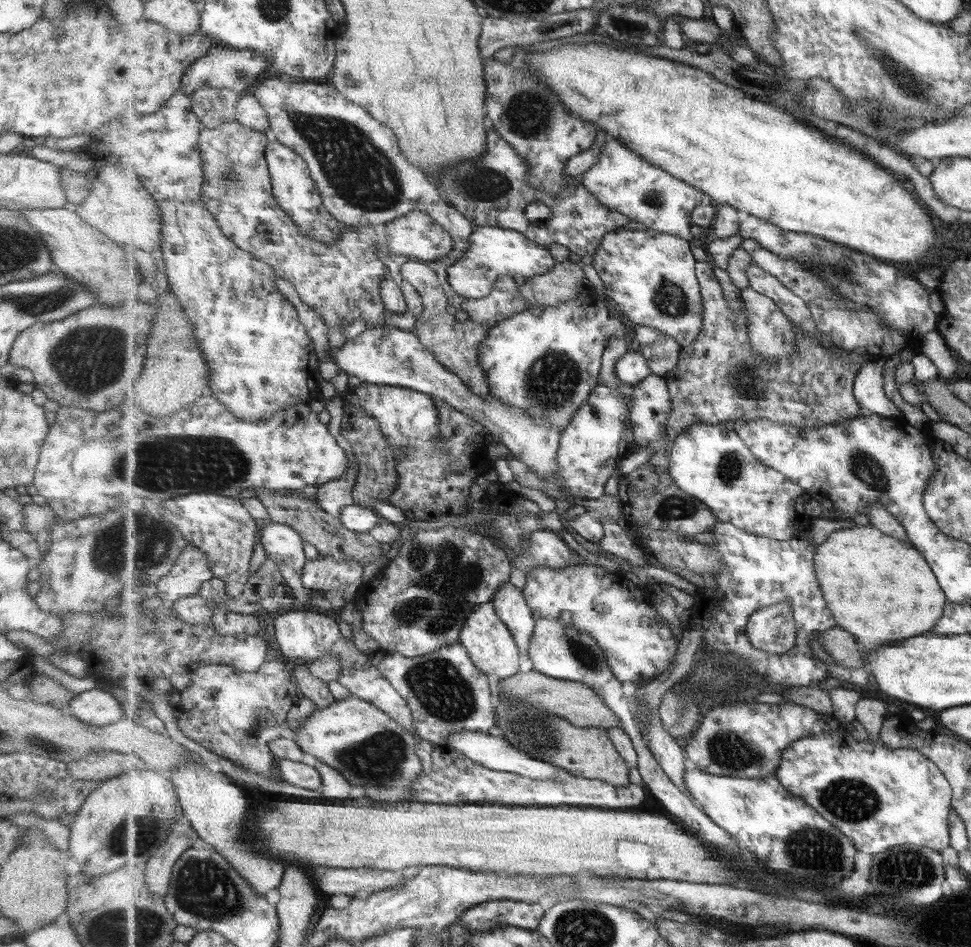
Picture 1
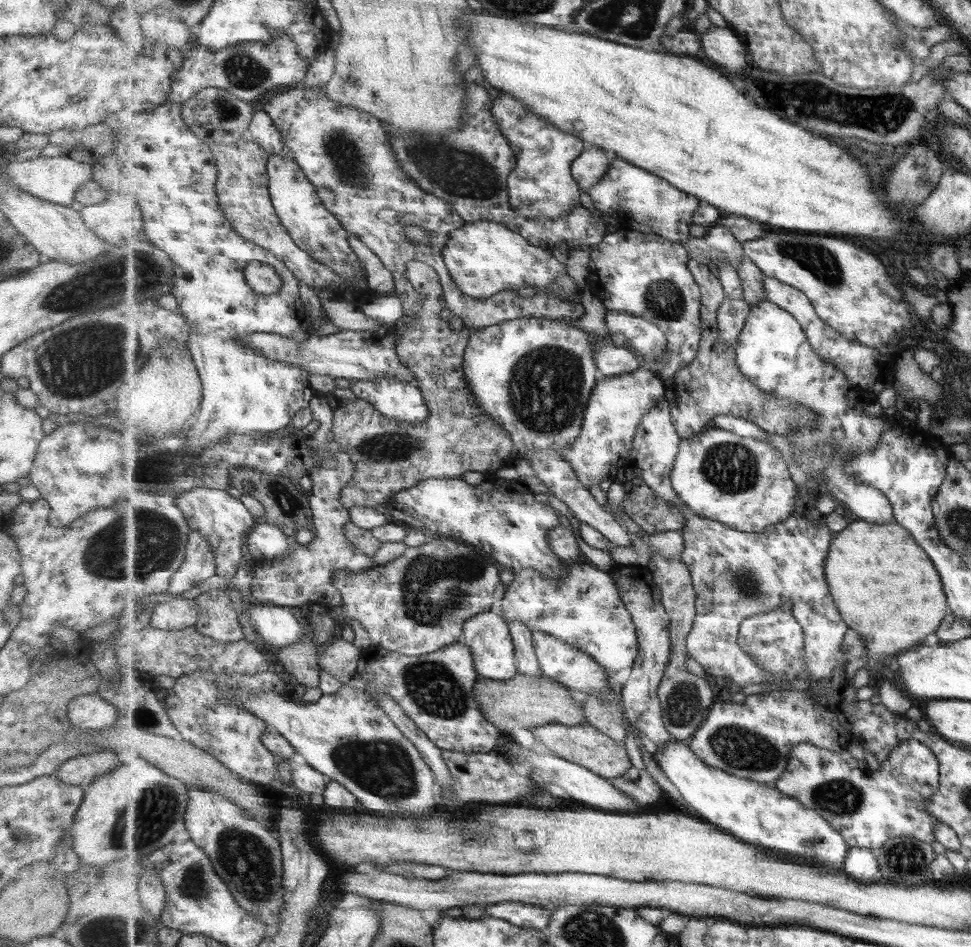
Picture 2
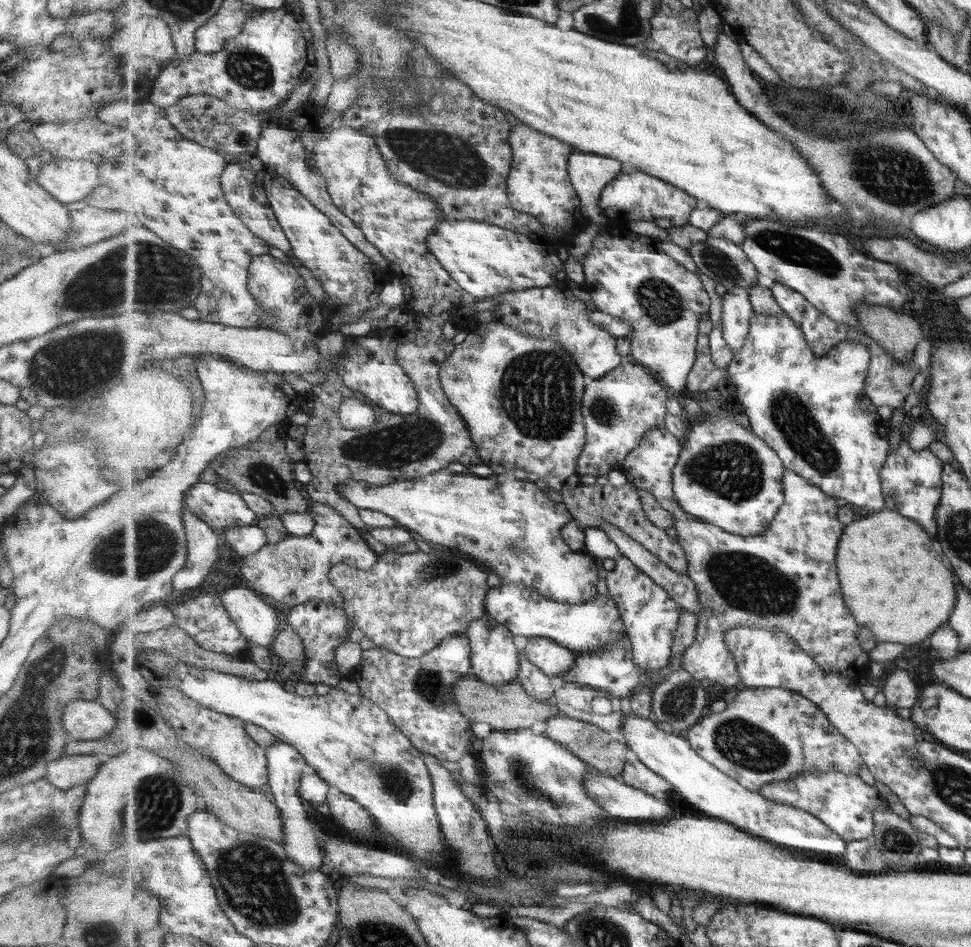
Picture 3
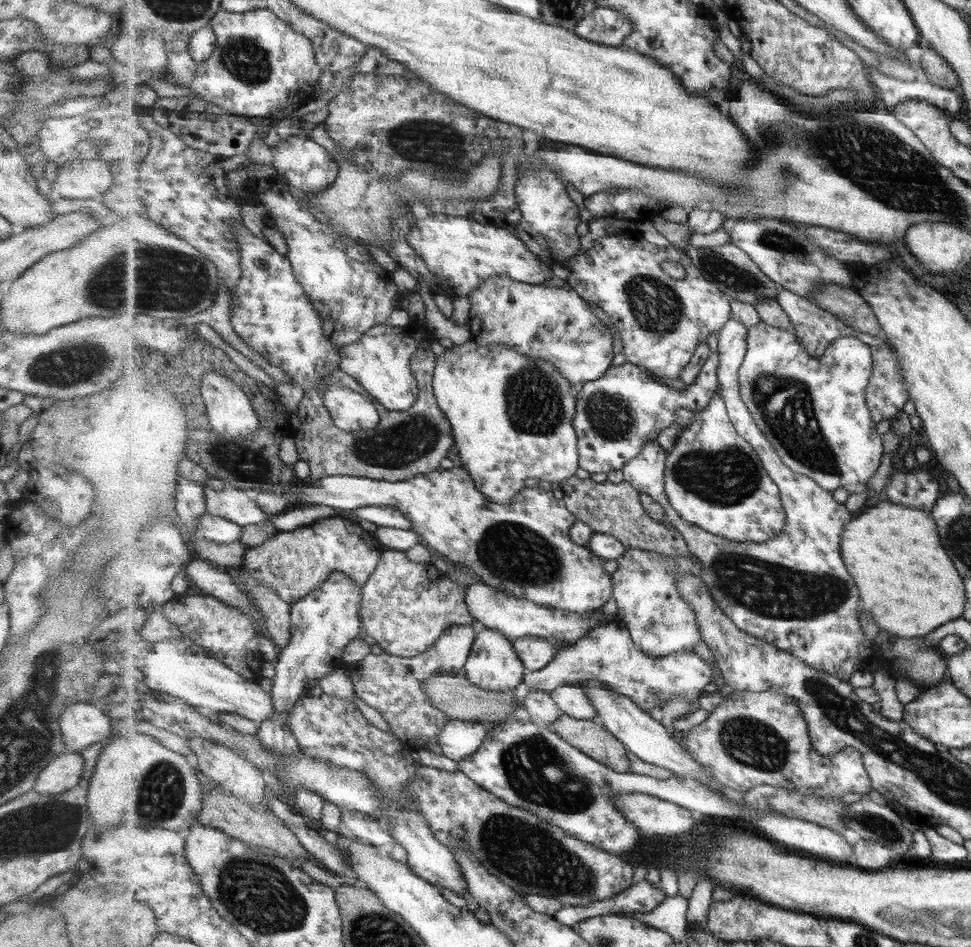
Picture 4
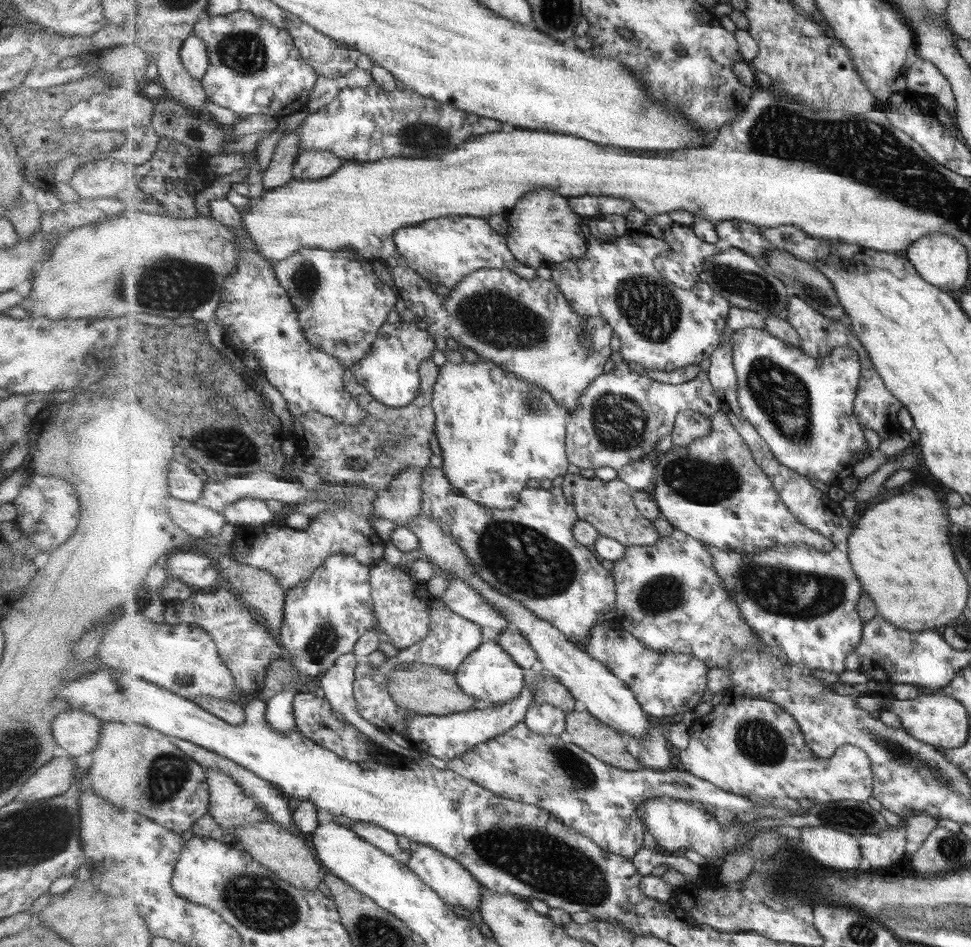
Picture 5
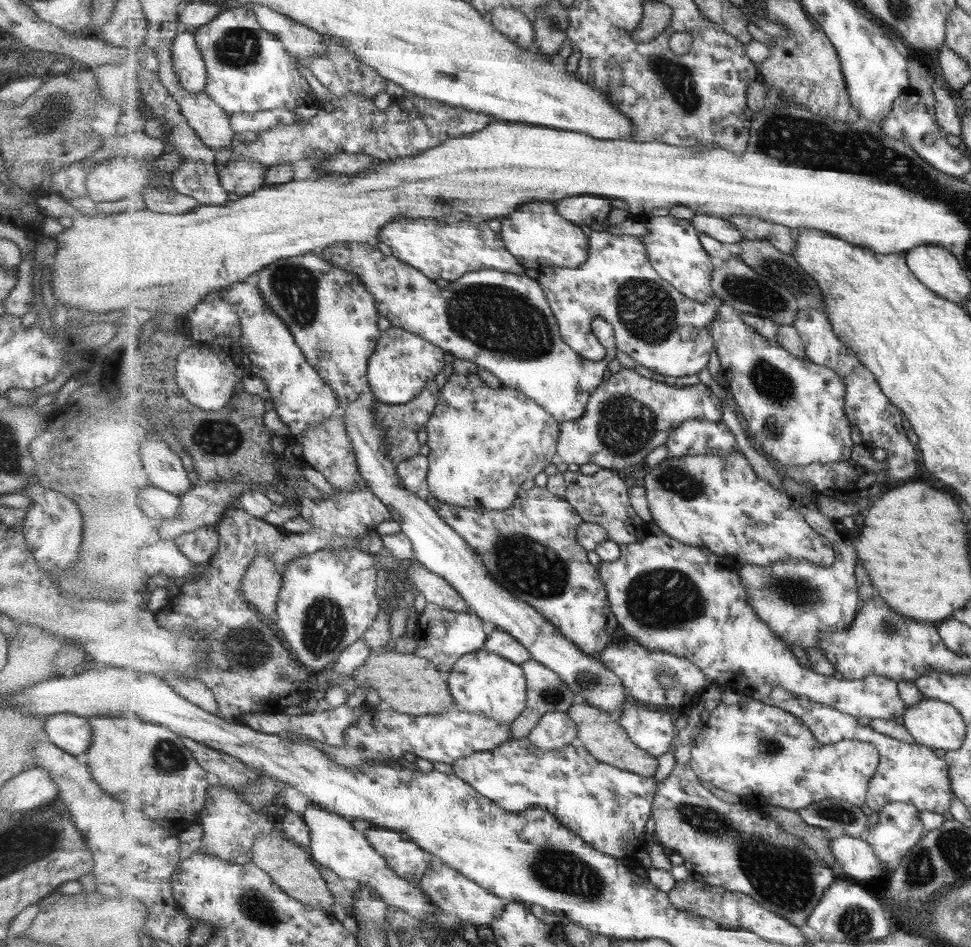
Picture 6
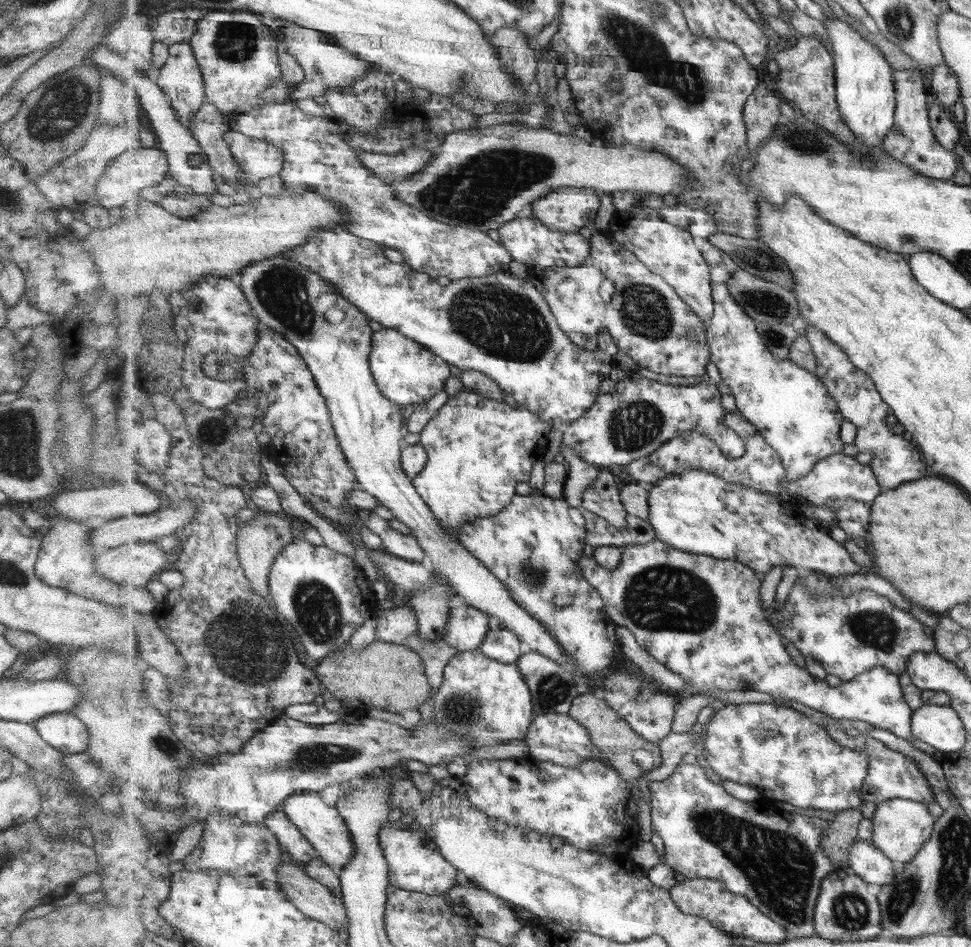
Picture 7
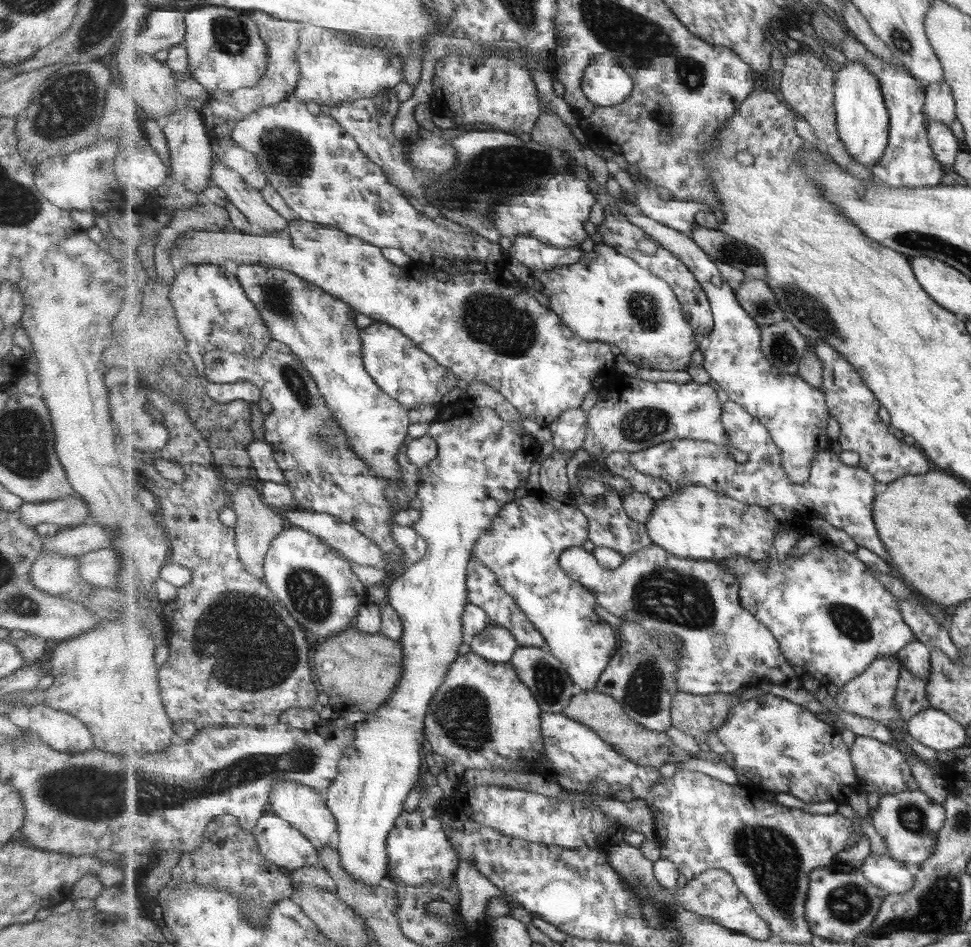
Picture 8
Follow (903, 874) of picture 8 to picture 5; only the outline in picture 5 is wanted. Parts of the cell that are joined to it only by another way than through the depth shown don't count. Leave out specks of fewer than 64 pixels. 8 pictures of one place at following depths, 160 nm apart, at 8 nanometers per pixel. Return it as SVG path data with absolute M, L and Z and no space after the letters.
M806 826L799 831L801 848L821 866L845 872L862 872L866 867L857 836L831 827Z

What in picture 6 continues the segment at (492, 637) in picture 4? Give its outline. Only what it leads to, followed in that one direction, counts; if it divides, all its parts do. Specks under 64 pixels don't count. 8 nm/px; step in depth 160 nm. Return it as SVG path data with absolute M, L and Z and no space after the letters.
M486 648L462 656L447 679L458 711L491 717L501 725L512 725L528 705L528 682L522 665Z

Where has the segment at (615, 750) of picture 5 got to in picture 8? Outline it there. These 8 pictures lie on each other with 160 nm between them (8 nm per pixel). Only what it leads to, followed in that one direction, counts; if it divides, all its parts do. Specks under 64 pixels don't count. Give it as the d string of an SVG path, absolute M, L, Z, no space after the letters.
M597 690L579 692L571 698L569 706L563 709L562 714L573 717L573 720L594 729L607 744L611 744L617 752L622 753L623 756L627 756L629 760L635 761L637 764L659 768L659 766L669 764L669 762L685 762L693 757L689 752L681 750L677 744L673 744L673 740L669 738L666 732L655 732L655 730L649 730L639 722L635 722L625 712L623 704L614 696L604 692Z

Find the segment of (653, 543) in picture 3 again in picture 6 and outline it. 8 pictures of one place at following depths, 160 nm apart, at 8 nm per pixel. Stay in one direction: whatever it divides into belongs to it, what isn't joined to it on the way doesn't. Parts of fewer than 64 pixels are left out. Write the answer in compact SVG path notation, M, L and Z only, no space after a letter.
M570 468L564 472L564 477L567 483L564 497L574 505L584 521L602 524L611 540L619 544L633 544L651 535L649 523L642 520L630 505L630 487L620 472L602 468L597 474L589 476L579 473L576 468Z

